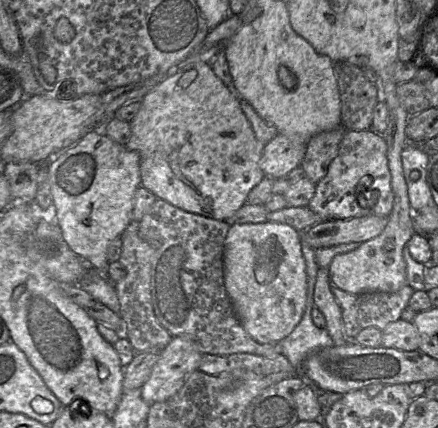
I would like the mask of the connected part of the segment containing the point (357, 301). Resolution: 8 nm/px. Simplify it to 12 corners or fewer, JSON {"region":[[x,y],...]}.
{"region":[[332,284],[344,334],[401,319],[415,290],[350,294]]}

